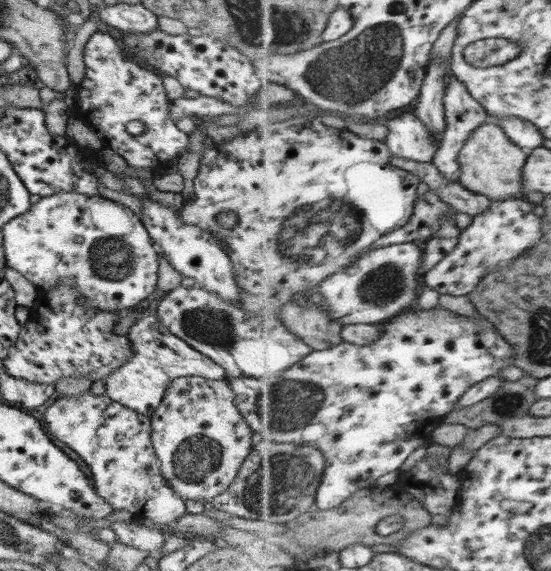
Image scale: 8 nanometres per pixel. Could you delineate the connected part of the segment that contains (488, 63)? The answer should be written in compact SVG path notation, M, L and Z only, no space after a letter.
M503 37L483 39L466 48L466 59L476 67L494 67L516 60L524 46Z

